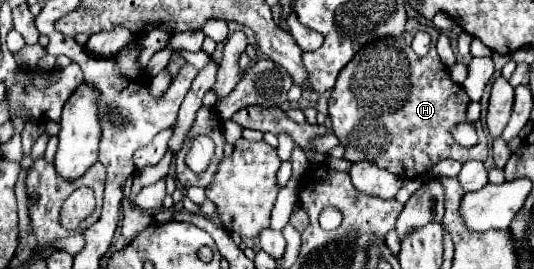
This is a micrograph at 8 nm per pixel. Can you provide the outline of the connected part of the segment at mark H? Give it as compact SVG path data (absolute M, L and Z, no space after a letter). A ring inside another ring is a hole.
M407 19L401 37L381 37L365 45L341 69L329 97L329 117L339 143L345 147L345 159L351 163L375 163L401 179L421 177L443 159L457 159L461 163L487 159L489 149L481 121L473 123L479 135L475 147L461 147L451 137L451 127L465 121L469 95L451 81L449 69L441 63L435 49L437 37L439 31L435 27ZM417 31L431 35L431 47L425 57L419 57L411 47Z

